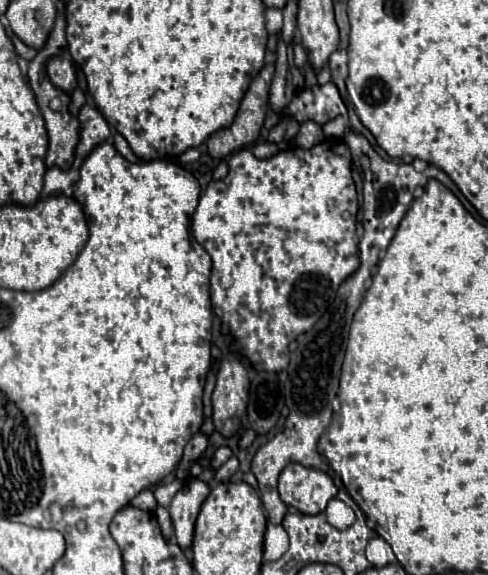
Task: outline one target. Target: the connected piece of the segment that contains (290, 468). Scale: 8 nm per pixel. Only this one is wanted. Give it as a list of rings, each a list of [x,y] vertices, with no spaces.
[[[289,463],[279,475],[279,495],[297,511],[317,515],[337,495],[337,487],[327,473]]]

